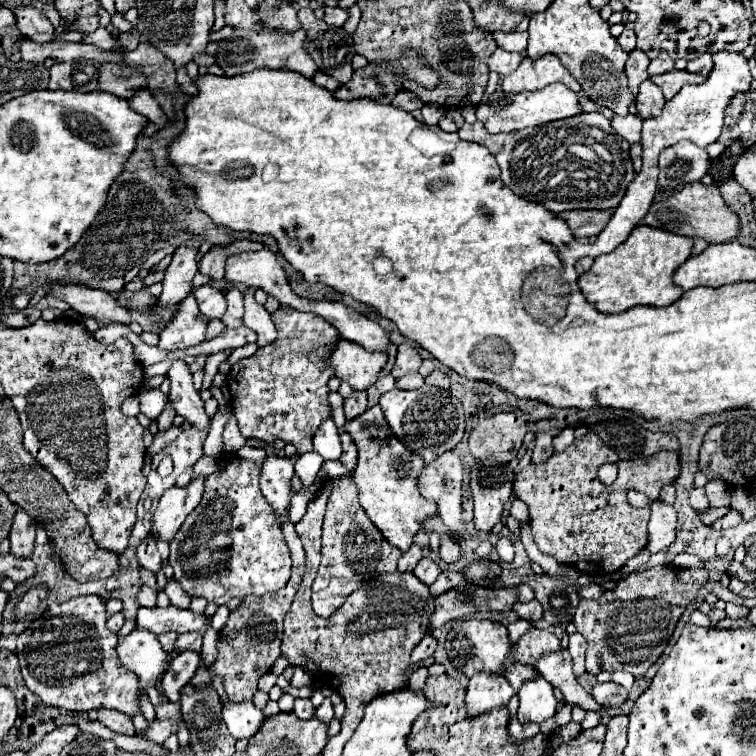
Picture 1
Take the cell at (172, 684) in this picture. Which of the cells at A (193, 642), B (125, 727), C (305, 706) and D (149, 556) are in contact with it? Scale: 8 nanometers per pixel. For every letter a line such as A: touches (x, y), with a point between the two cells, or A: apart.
A: touches (191, 650)
B: apart
C: apart
D: apart

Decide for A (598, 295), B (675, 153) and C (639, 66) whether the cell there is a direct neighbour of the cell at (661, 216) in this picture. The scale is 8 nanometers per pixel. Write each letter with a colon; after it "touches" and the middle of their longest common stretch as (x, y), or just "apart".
A: touches (666, 230)
B: touches (687, 183)
C: apart

